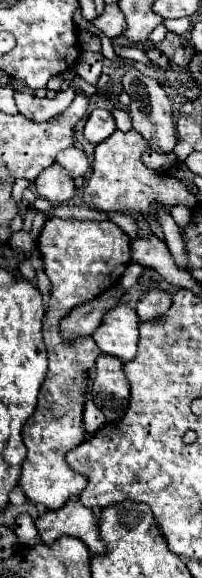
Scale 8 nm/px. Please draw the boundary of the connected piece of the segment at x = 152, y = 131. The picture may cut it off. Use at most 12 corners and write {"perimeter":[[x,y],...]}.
{"perimeter":[[135,65],[121,77],[133,127],[157,153],[177,137],[163,87]]}

